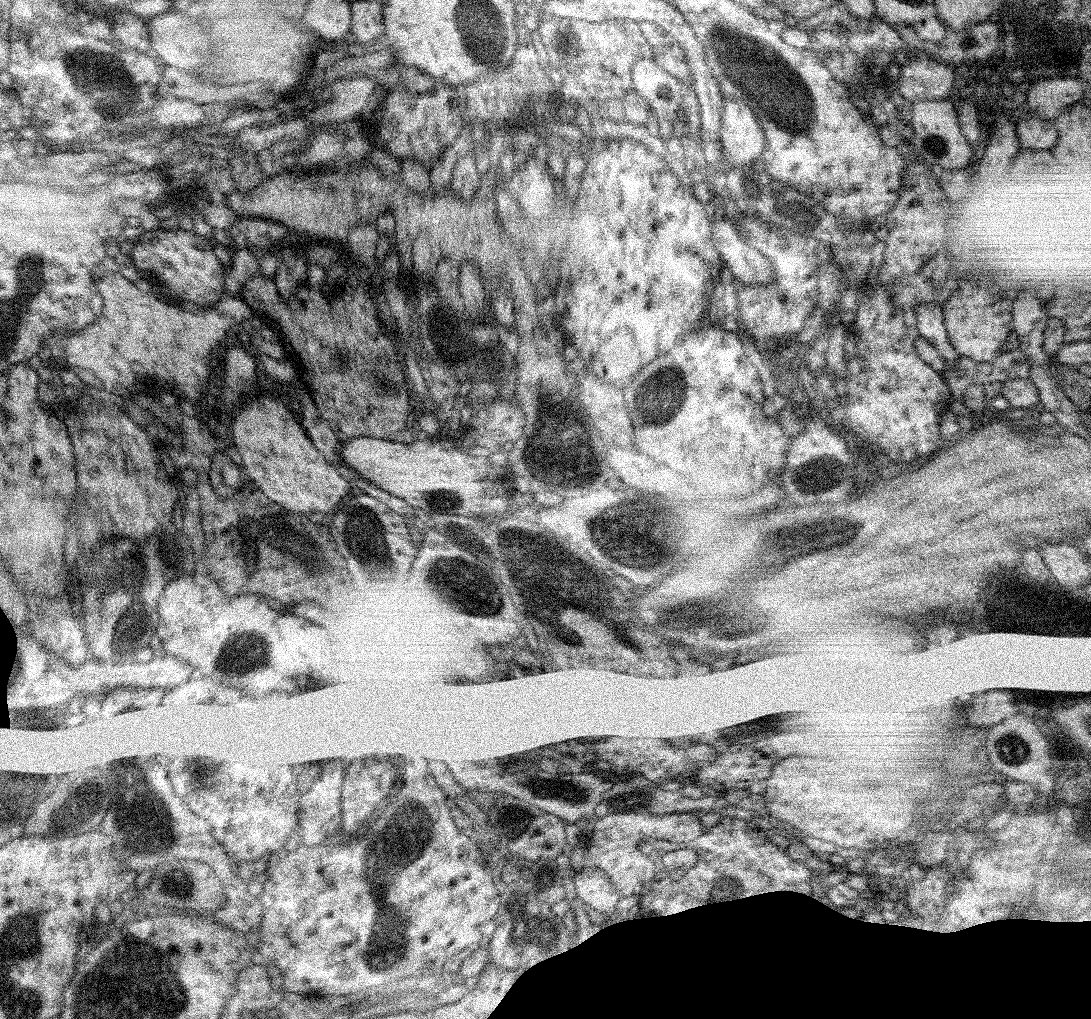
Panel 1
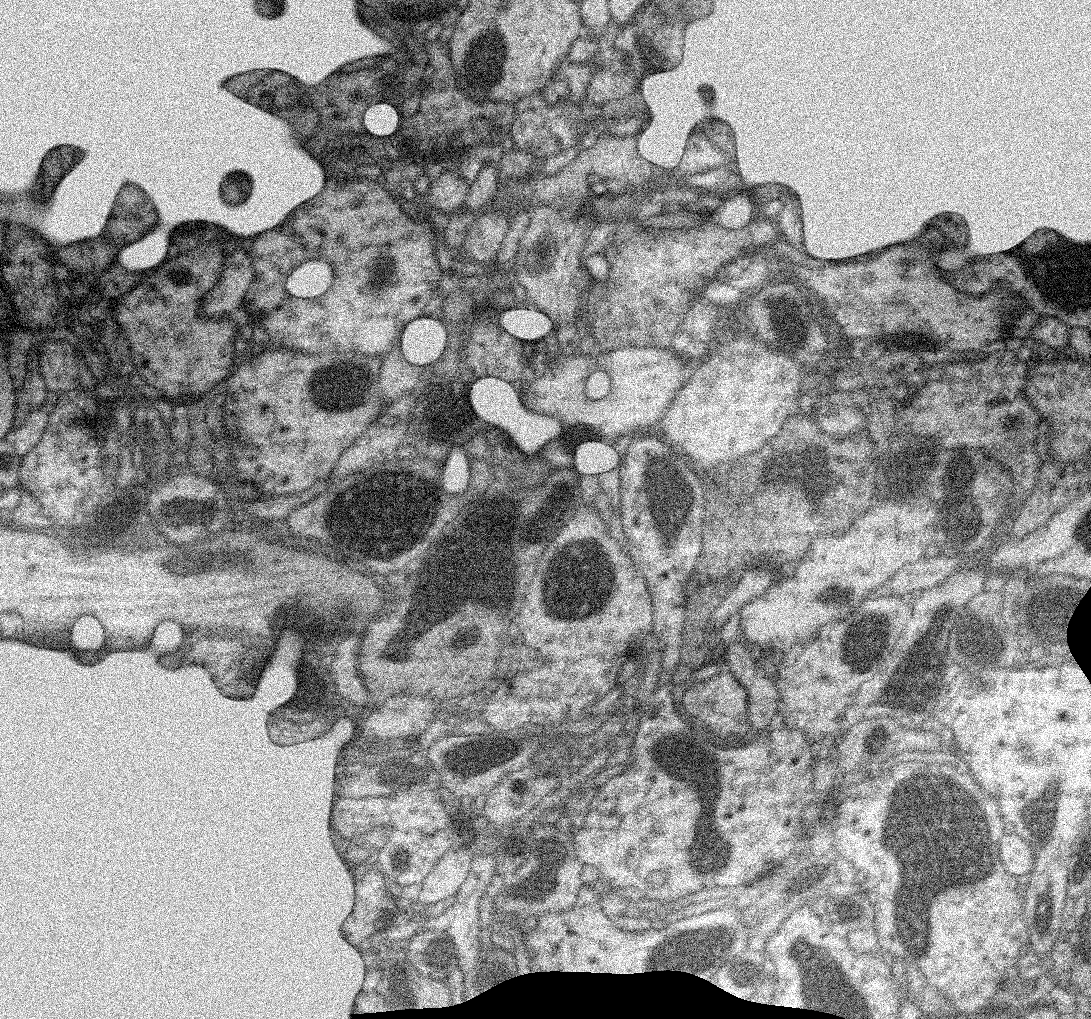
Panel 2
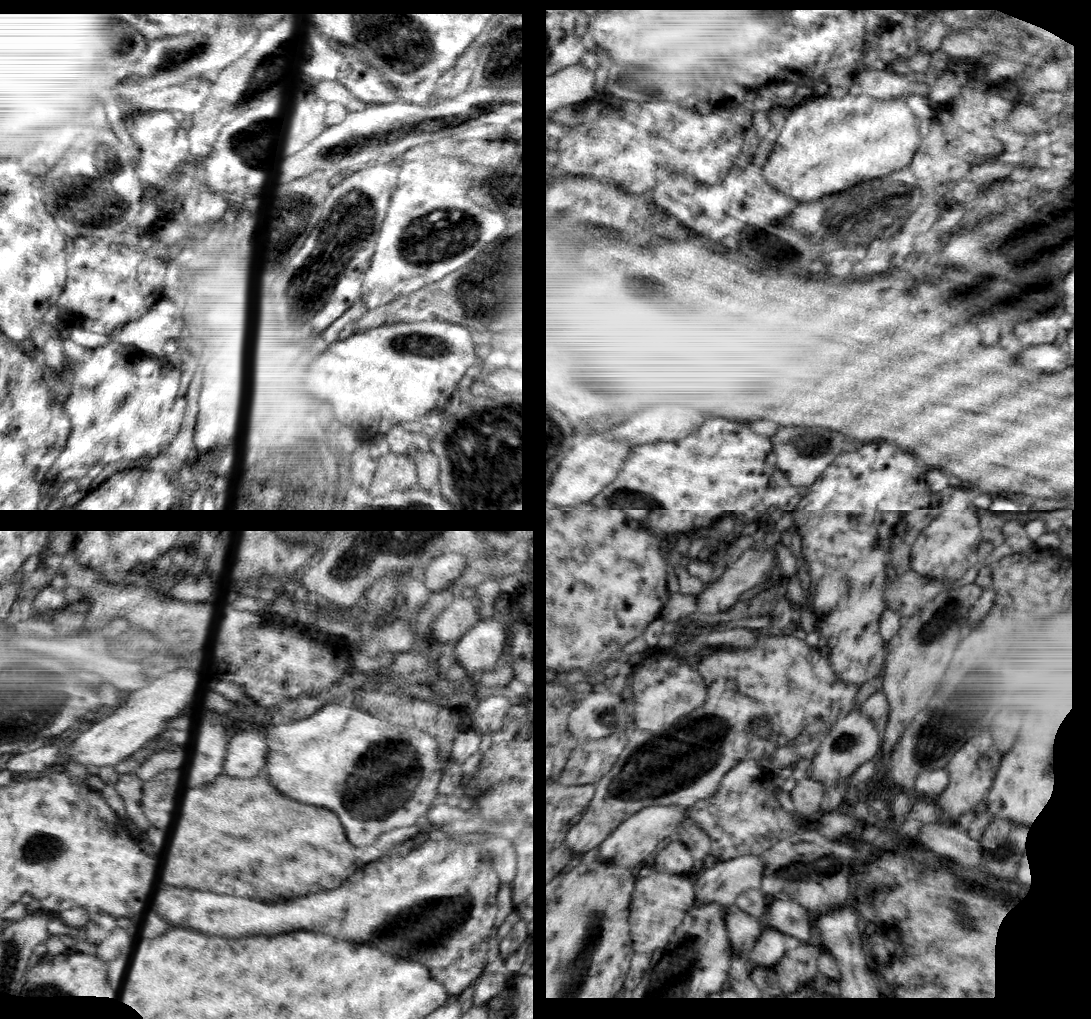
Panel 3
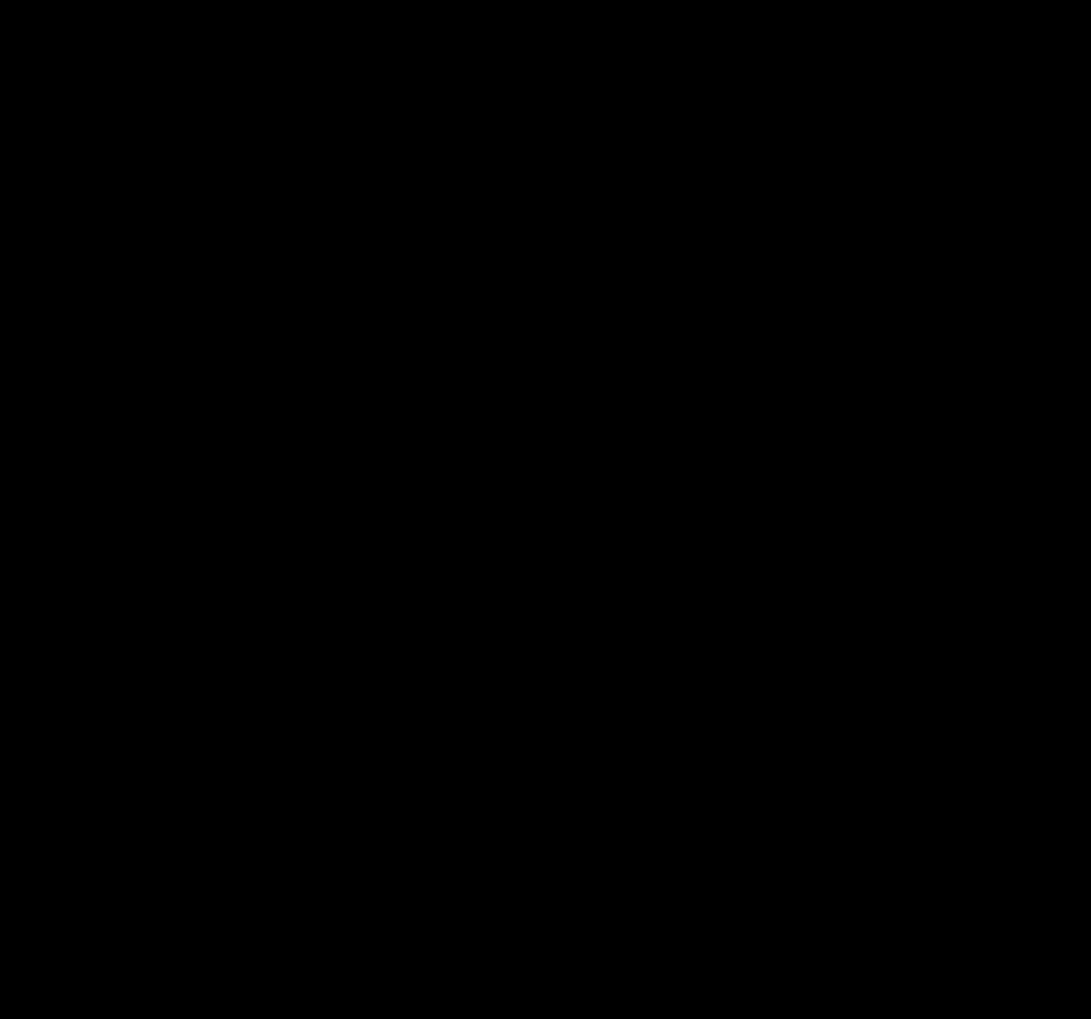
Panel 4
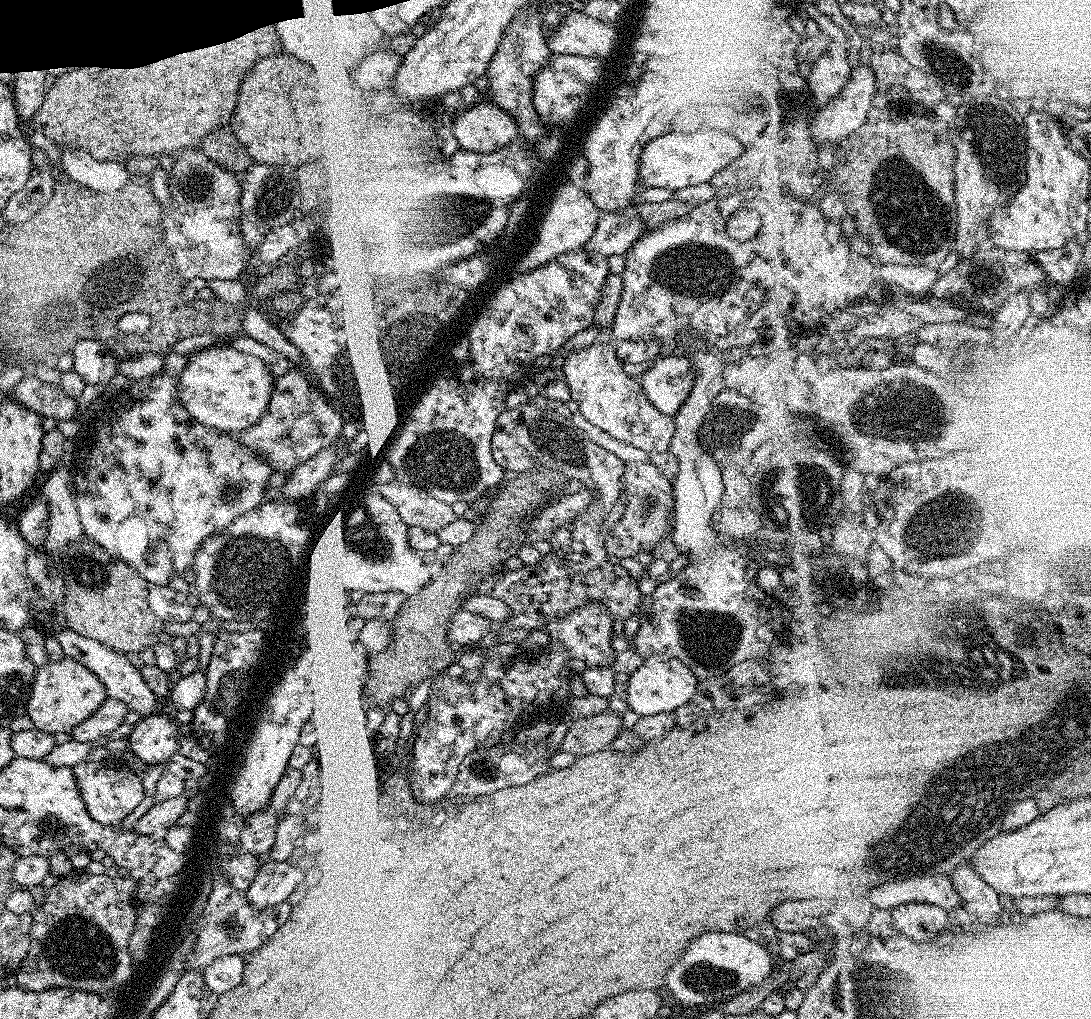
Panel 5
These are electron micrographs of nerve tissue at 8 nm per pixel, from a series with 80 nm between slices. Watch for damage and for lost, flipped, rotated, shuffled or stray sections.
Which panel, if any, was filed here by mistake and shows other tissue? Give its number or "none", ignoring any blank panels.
5

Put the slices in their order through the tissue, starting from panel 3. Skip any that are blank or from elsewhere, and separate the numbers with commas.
3, 1, 2

